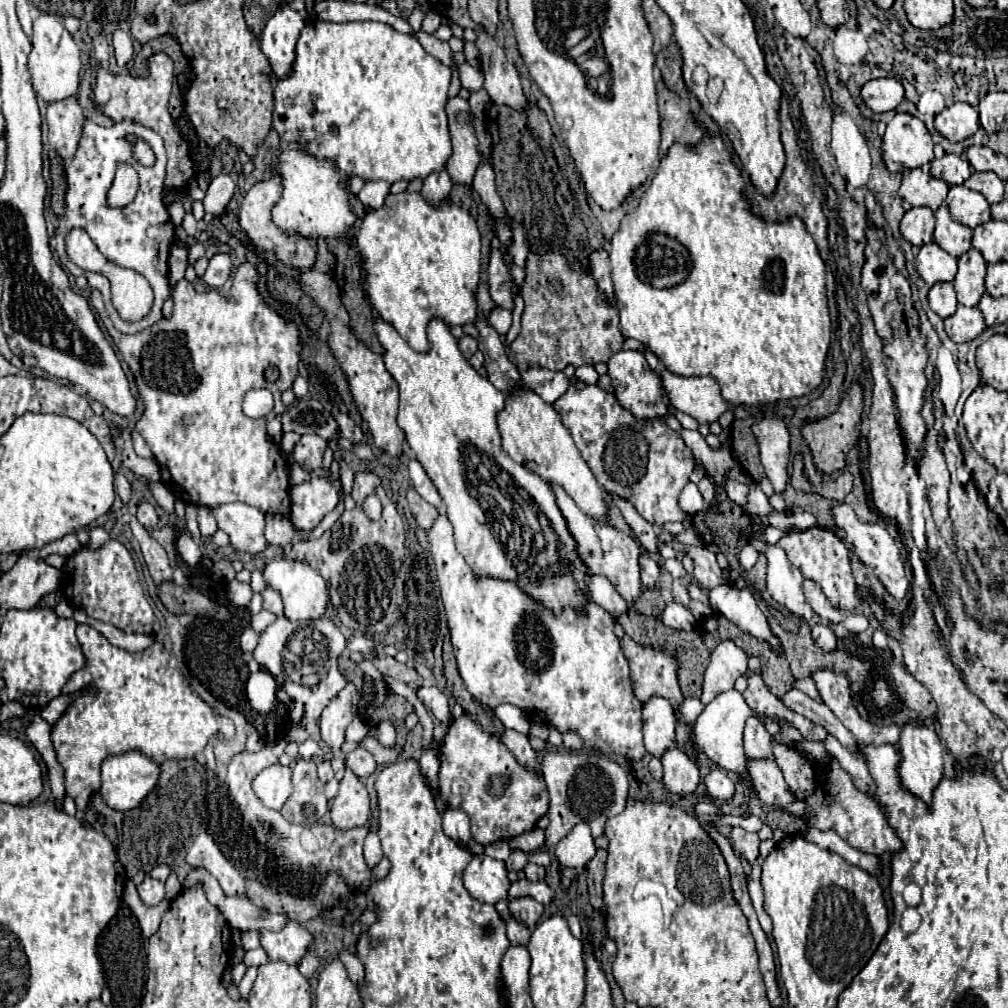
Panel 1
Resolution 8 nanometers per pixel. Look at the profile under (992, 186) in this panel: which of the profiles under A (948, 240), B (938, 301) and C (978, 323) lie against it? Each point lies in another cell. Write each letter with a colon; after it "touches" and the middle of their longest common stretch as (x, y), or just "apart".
A: apart
B: apart
C: apart

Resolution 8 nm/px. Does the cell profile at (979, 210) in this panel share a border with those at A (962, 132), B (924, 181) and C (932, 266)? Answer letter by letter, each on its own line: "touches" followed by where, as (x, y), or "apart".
A: apart
B: touches (947, 194)
C: apart

